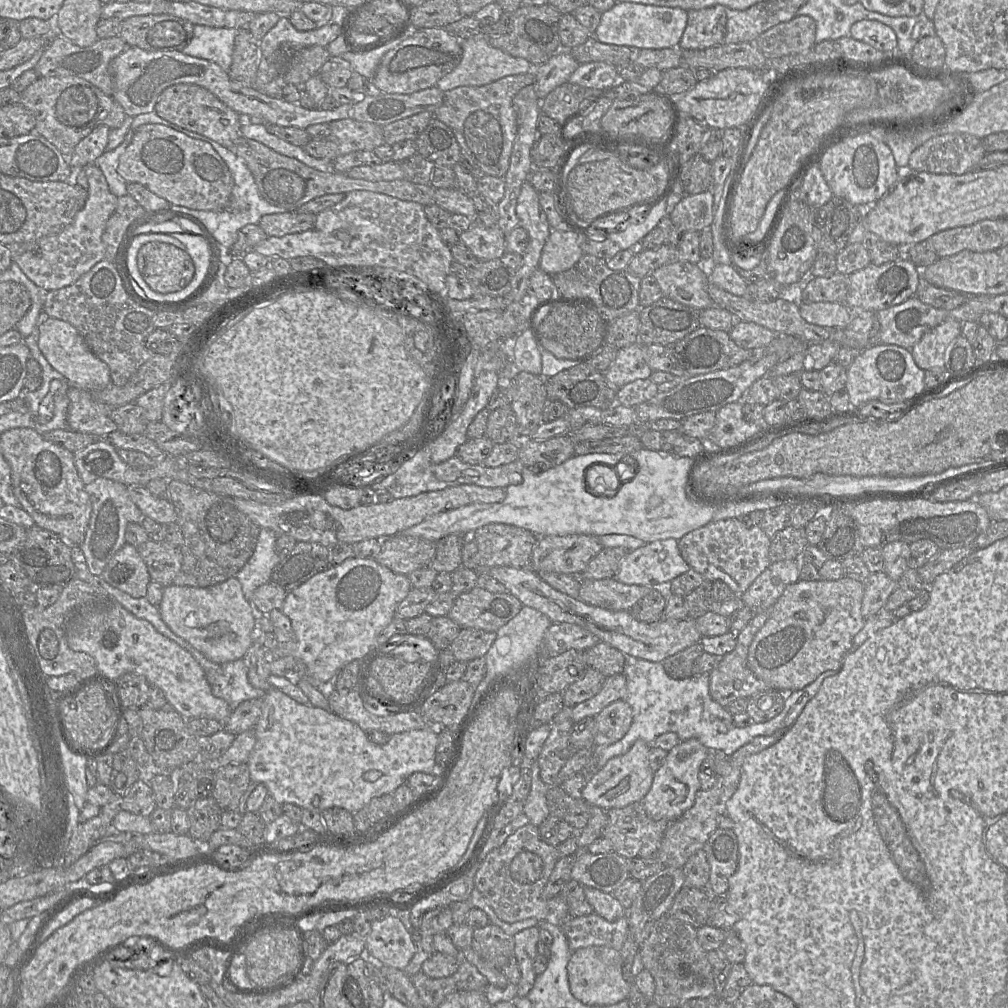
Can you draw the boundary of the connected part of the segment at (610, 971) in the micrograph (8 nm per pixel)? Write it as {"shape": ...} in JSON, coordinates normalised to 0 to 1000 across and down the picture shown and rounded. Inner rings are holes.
{"shape":[[[601,938],[575,940],[566,945],[563,957],[566,985],[578,996],[603,998],[622,991],[625,977],[618,970],[615,943]]]}

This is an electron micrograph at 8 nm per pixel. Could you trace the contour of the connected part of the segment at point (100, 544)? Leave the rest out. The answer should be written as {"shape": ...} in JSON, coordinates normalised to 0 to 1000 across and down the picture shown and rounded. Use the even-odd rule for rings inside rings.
{"shape":[[[98,473],[84,481],[84,487],[90,495],[91,508],[79,545],[83,550],[89,569],[99,571],[113,550],[125,539],[126,521],[128,519],[140,520],[144,512],[130,496],[128,484],[123,480]]]}

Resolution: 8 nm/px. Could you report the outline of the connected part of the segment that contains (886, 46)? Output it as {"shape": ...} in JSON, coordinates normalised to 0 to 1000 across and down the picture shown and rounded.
{"shape":[[[869,20],[848,22],[844,26],[843,37],[876,52],[885,52],[891,44],[886,29]]]}

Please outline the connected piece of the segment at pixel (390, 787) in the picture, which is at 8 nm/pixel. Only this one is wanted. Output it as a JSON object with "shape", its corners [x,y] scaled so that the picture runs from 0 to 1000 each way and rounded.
{"shape":[[[254,619],[250,628],[250,638],[241,652],[247,678],[262,686],[260,707],[252,721],[254,737],[245,754],[249,775],[262,778],[266,788],[279,799],[289,797],[301,803],[316,805],[335,801],[353,807],[370,792],[389,788],[410,767],[419,766],[434,770],[437,763],[433,758],[434,722],[426,720],[418,724],[390,728],[383,738],[374,739],[368,736],[365,728],[352,717],[336,711],[327,704],[294,696],[267,679],[269,652],[261,642],[261,628],[265,627],[260,627]]]}

